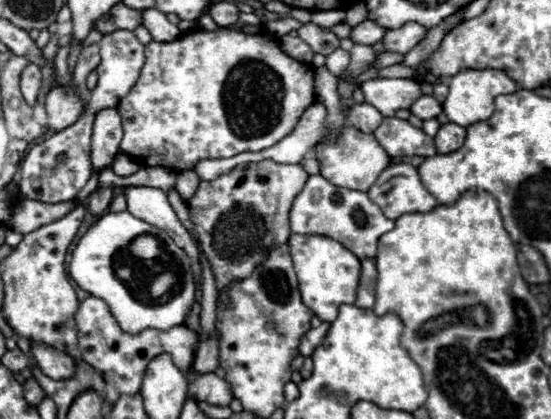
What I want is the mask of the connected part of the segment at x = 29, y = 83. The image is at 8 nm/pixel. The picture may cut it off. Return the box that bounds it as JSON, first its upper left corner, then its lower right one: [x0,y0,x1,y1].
[20,63,42,105]

